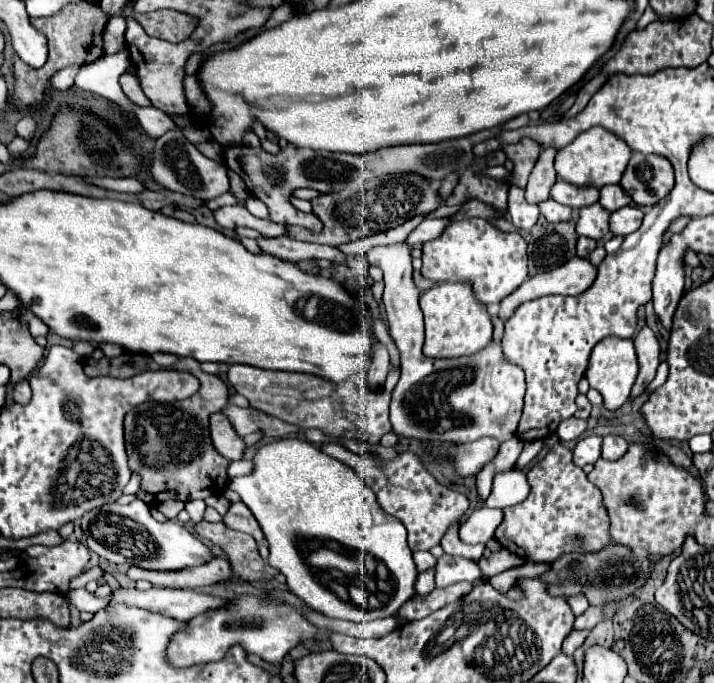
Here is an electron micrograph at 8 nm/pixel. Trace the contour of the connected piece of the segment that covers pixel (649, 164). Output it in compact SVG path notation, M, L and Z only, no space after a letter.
M633 152L631 160L629 160L629 166L621 178L621 186L623 190L633 198L635 204L639 206L653 206L657 204L661 198L665 198L671 188L673 188L675 180L673 180L673 166L667 158L663 156L657 156L657 154L639 154L639 152Z

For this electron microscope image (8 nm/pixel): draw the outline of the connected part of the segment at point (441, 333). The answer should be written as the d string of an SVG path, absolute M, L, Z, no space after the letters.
M443 282L435 284L419 298L425 314L425 346L423 352L429 358L453 358L469 356L485 348L493 338L493 322L487 306L483 306L469 282Z

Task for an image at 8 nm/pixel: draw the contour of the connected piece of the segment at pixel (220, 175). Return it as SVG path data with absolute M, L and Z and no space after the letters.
M181 128L165 132L161 138L157 138L153 148L153 160L151 160L151 178L161 184L167 190L189 194L201 200L211 200L229 190L229 178L227 178L227 166L215 160L205 158L181 132Z

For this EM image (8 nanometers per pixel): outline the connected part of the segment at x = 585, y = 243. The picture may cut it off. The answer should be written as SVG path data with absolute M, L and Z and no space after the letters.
M579 238L579 242L577 242L577 256L579 258L589 258L589 254L595 250L595 246L597 246L597 242L595 240L591 240L591 238Z

